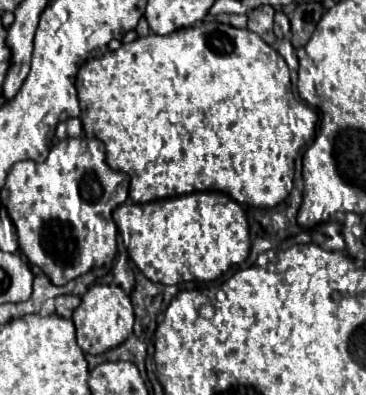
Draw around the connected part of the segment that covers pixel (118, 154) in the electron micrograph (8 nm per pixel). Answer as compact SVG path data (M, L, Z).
M202 20L184 30L172 32L168 36L150 34L144 38L136 38L134 42L122 44L116 52L106 52L100 58L86 60L80 66L80 72L76 74L76 90L78 90L80 108L82 108L80 120L82 120L86 138L102 140L106 146L108 166L112 170L120 170L130 176L130 200L134 204L144 204L144 202L172 198L172 196L190 194L190 192L216 190L216 192L228 194L238 204L256 206L256 208L272 208L290 194L294 160L296 160L300 148L306 146L314 138L316 124L318 124L318 112L292 94L288 66L274 48L270 48L260 36L256 36L250 30L240 30L240 28L234 28L228 24L208 22L208 20Z

